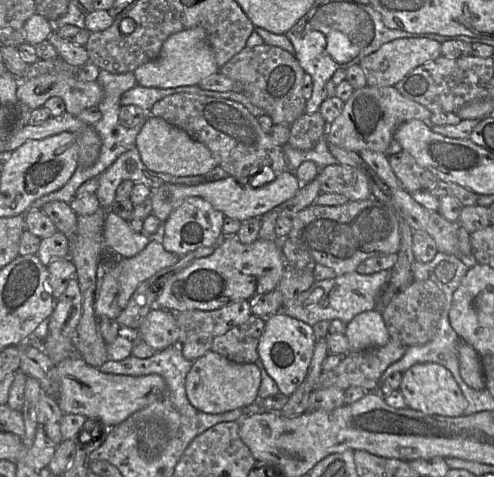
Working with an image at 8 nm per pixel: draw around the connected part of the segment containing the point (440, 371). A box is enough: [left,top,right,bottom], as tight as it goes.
[399,363,467,417]

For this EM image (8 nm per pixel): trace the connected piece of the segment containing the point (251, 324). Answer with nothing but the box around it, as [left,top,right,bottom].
[212,314,265,364]

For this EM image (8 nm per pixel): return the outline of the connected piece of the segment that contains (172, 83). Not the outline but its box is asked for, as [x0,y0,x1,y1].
[133,26,219,88]

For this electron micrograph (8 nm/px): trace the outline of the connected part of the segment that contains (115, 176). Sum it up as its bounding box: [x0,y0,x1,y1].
[96,147,229,210]

